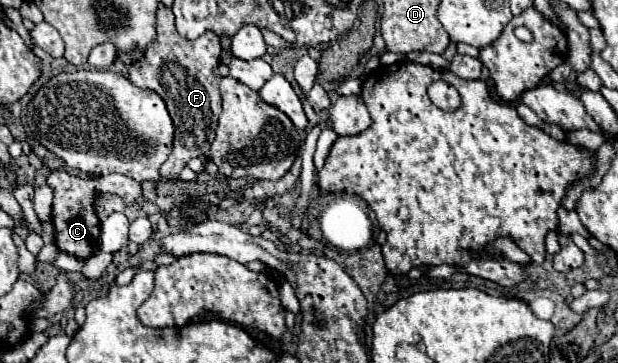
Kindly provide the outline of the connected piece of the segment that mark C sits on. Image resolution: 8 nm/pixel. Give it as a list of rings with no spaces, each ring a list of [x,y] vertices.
[[[51,171],[45,177],[45,185],[53,189],[53,209],[51,209],[51,223],[55,227],[55,247],[67,255],[73,255],[77,259],[87,261],[99,251],[99,217],[95,211],[95,201],[99,195],[119,195],[125,205],[135,205],[141,199],[141,183],[133,181],[131,177],[125,175],[103,175],[95,179],[83,179],[69,175],[67,171]]]

